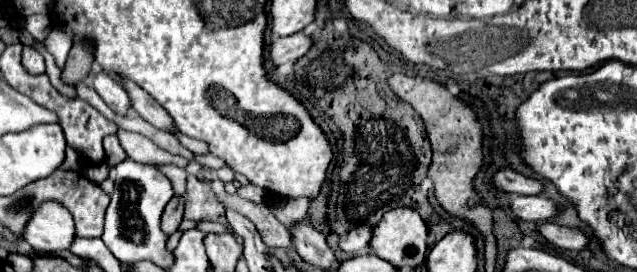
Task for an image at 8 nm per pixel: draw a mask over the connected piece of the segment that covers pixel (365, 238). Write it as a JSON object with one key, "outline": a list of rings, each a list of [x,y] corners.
{"outline":[[[367,224],[353,228],[345,238],[339,240],[339,248],[347,254],[367,254],[369,250],[365,244],[369,244],[369,232],[373,232],[373,228]]]}

